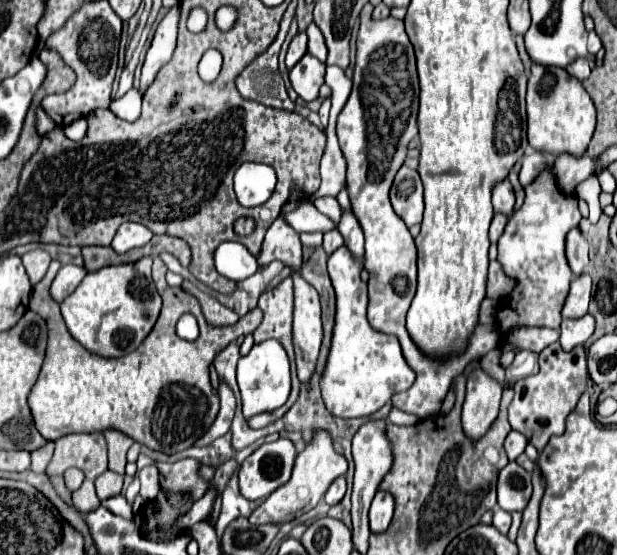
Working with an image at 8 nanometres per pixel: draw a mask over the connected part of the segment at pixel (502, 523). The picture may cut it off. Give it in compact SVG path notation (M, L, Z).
M496 508L496 510L494 510L494 520L492 520L492 526L496 526L502 534L508 534L510 524L512 524L512 516L510 516L508 512L504 512L502 508Z

